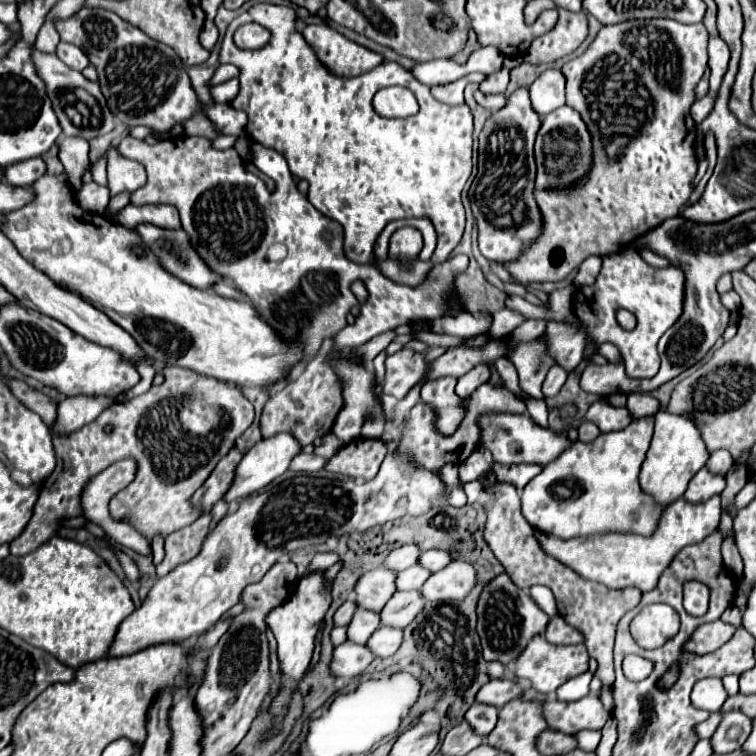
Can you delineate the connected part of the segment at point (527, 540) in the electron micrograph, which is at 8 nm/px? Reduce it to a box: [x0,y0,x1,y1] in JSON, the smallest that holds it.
[483,481,641,712]

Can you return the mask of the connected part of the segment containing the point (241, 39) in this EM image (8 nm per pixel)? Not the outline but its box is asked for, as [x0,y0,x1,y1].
[233,23,269,50]

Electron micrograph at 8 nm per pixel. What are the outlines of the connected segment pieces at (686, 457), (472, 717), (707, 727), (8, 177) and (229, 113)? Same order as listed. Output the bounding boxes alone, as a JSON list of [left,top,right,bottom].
[[639,411,709,507],[465,705,497,737],[695,713,719,739],[3,157,45,187],[205,103,247,135]]

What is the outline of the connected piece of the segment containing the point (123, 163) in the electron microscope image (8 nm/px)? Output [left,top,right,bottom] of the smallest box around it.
[107,147,145,197]

